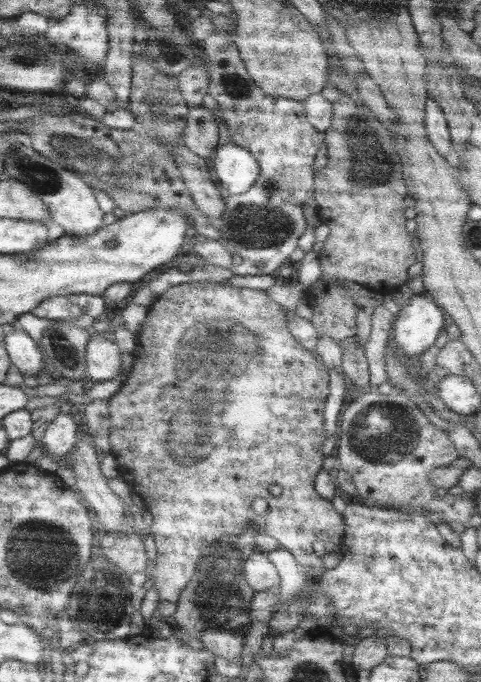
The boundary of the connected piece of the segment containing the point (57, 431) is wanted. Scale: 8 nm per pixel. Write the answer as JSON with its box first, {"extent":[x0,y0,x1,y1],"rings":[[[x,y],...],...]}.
{"extent":[42,412,82,456],"rings":[[[73,412],[65,415],[59,413],[42,435],[44,451],[51,456],[67,455],[75,447],[82,432],[74,421]]]}

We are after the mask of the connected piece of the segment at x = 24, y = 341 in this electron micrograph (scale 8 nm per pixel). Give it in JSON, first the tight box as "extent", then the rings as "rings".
{"extent":[2,330,47,376],"rings":[[[23,330],[9,331],[2,342],[11,364],[16,366],[23,376],[36,376],[47,363],[39,343]]]}

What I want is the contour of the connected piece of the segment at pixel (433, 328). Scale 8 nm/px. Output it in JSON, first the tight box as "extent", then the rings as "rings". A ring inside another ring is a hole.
{"extent":[392,294,447,361],"rings":[[[424,294],[414,295],[408,299],[408,305],[401,308],[392,323],[392,340],[398,346],[398,354],[410,361],[433,347],[442,328],[447,325],[447,317],[437,302]]]}

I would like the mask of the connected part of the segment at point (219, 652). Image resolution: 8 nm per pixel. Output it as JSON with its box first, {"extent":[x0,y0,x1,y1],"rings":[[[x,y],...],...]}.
{"extent":[201,628,244,660],"rings":[[[205,628],[201,633],[204,648],[215,654],[218,660],[236,660],[242,654],[244,635],[227,628]]]}

